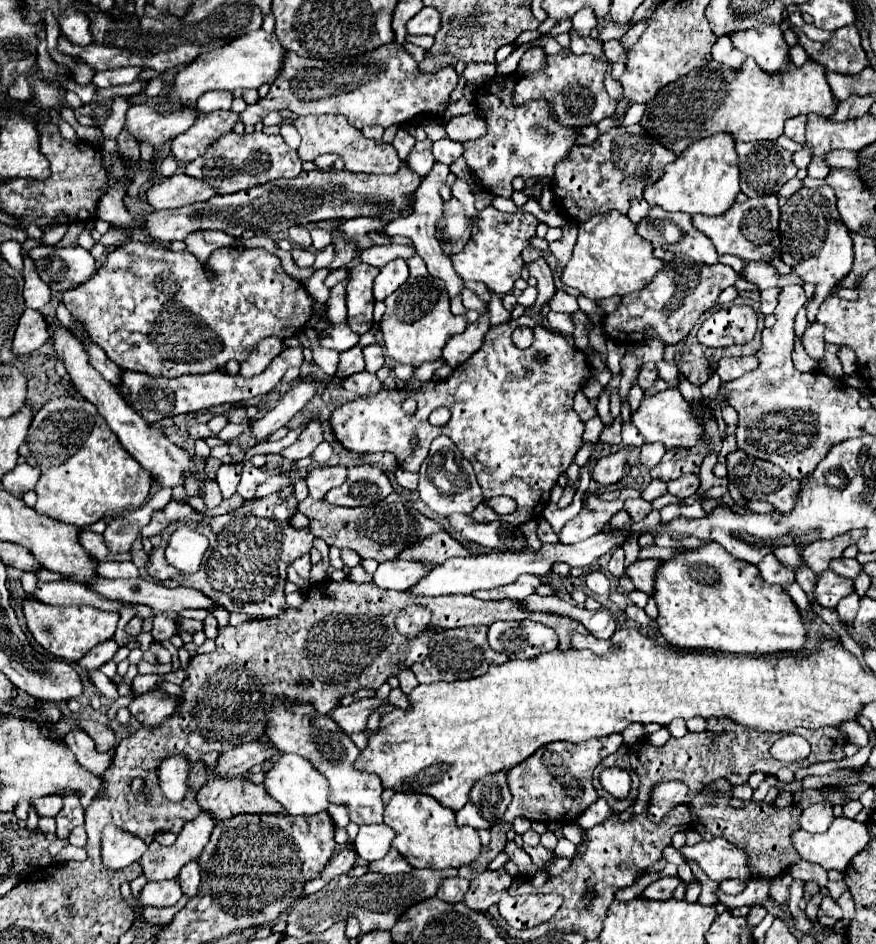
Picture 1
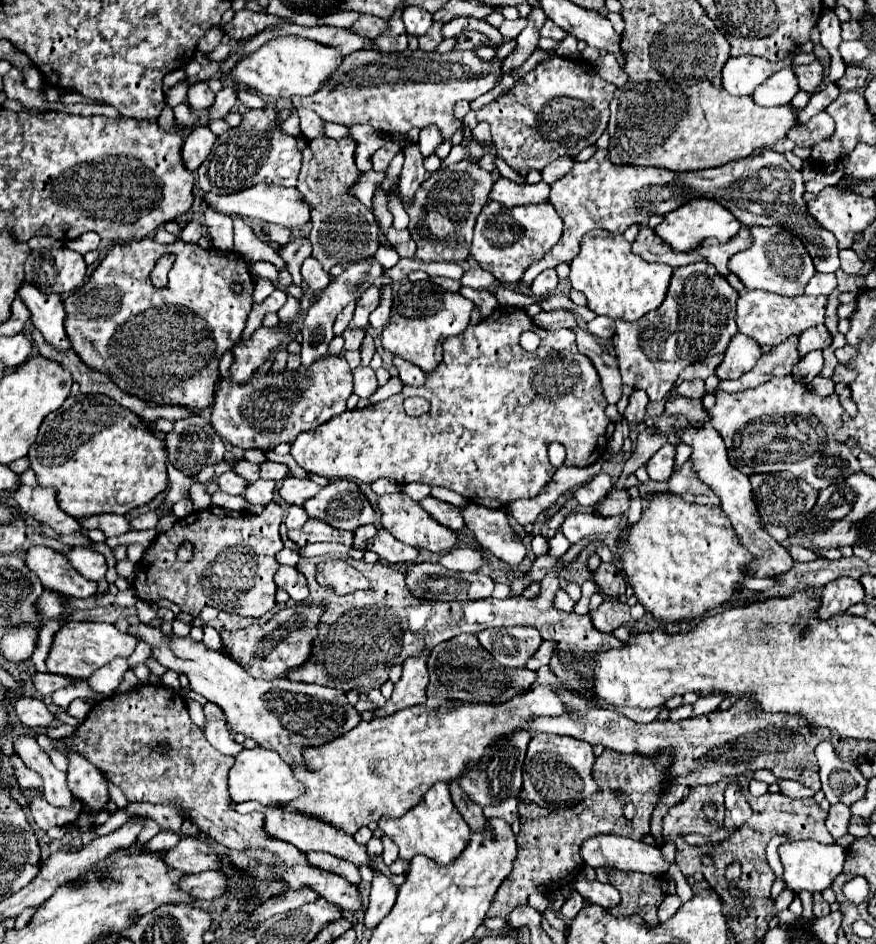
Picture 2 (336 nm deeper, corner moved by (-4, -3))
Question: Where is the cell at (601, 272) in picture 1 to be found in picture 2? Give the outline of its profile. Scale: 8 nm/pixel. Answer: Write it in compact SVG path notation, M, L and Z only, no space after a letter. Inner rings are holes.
M623 235L583 237L579 255L571 261L571 285L587 297L587 307L597 315L611 319L637 321L645 313L657 309L667 293L673 269L665 263L649 263L631 253L631 245Z

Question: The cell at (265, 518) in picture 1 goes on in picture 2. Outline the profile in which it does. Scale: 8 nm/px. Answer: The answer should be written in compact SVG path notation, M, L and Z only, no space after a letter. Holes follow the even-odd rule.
M273 501L261 515L227 511L221 507L193 511L191 515L179 519L173 529L159 533L155 543L145 551L145 559L137 563L133 579L137 597L147 603L169 599L193 617L197 617L207 605L243 617L265 615L275 605L277 585L273 577L281 567L275 555L283 549L279 535L281 519L283 509ZM179 539L195 539L195 559L191 559L191 563L175 561L175 547L179 545Z

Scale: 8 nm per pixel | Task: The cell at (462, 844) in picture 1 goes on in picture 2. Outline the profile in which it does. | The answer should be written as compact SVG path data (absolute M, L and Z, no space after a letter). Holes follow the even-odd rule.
M435 783L435 787L427 791L423 803L407 811L407 815L399 819L391 817L379 819L379 829L399 847L399 859L405 861L411 861L415 855L421 853L431 857L439 865L451 865L471 841L471 827L467 827L465 819L455 809L449 787L445 783Z

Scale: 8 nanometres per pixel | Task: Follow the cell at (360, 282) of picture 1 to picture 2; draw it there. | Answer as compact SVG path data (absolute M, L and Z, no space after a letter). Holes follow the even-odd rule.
M367 333L365 339L363 339L363 345L361 345L361 359L363 359L361 365L369 365L373 353L375 353L375 341L373 341L373 337Z

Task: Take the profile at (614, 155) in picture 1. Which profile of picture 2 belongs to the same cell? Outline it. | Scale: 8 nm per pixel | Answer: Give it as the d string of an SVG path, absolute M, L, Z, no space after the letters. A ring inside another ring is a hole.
M599 151L583 163L575 163L573 169L551 185L549 201L563 219L563 235L547 255L533 263L523 273L523 283L531 285L533 279L551 267L571 263L579 253L579 243L585 233L593 229L605 229L611 235L625 233L631 225L645 223L651 215L665 215L695 197L709 197L727 207L743 225L781 225L797 235L809 255L813 257L815 269L821 273L835 273L839 269L835 237L815 227L815 219L807 215L807 203L803 201L805 183L801 171L793 169L781 153L765 151L759 157L747 157L731 161L723 167L701 169L701 171L667 171L659 167L635 167L635 165L613 165Z

